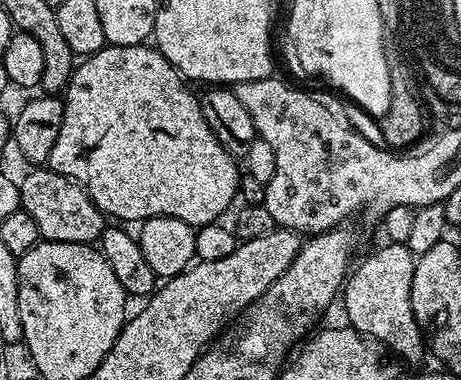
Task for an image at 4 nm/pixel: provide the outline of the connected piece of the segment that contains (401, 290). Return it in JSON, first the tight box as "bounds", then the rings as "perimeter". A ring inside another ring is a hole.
{"bounds":[343,242,427,363],"perimeter":[[[389,242],[373,250],[361,263],[352,267],[345,279],[343,302],[348,325],[363,336],[379,340],[402,363],[417,362],[427,354],[427,338],[423,328],[411,312],[411,276],[415,276],[417,258],[409,247],[399,242]]]}

